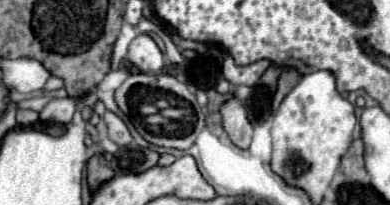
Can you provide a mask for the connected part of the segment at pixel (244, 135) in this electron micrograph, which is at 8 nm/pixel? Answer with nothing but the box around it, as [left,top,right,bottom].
[221,97,253,149]

